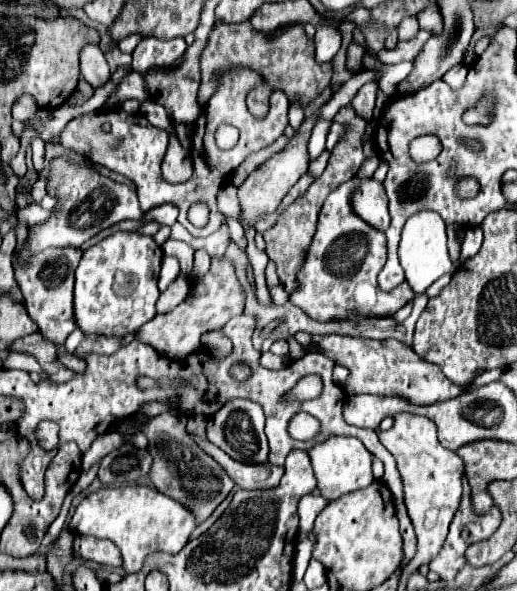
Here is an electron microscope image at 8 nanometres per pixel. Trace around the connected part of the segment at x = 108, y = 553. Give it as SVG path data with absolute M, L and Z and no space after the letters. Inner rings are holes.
M75 536L75 554L87 560L95 560L101 566L121 566L121 550L101 538L85 538L85 536Z

